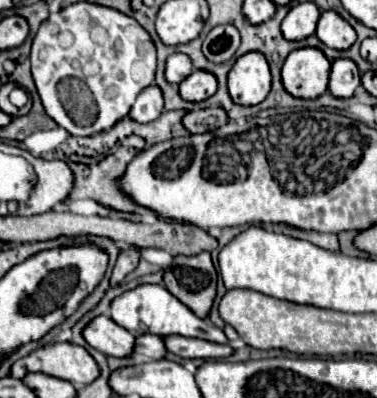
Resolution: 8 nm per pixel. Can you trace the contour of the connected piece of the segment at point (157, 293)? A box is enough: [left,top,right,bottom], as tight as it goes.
[111,284,227,344]

